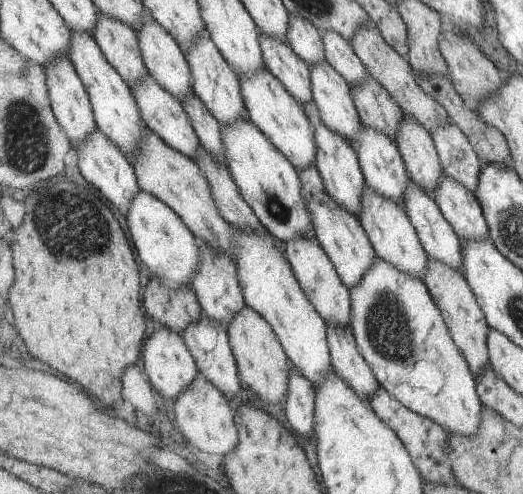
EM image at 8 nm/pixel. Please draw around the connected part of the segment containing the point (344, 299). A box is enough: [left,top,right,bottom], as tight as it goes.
[285,236,352,326]

